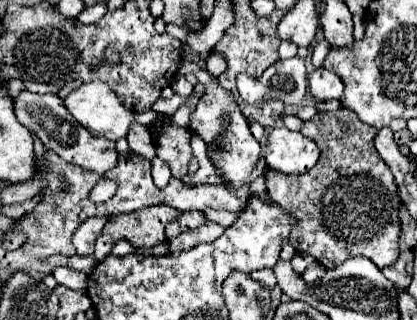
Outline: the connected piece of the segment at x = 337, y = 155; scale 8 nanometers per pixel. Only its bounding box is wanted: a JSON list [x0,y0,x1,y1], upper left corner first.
[266,107,400,269]

